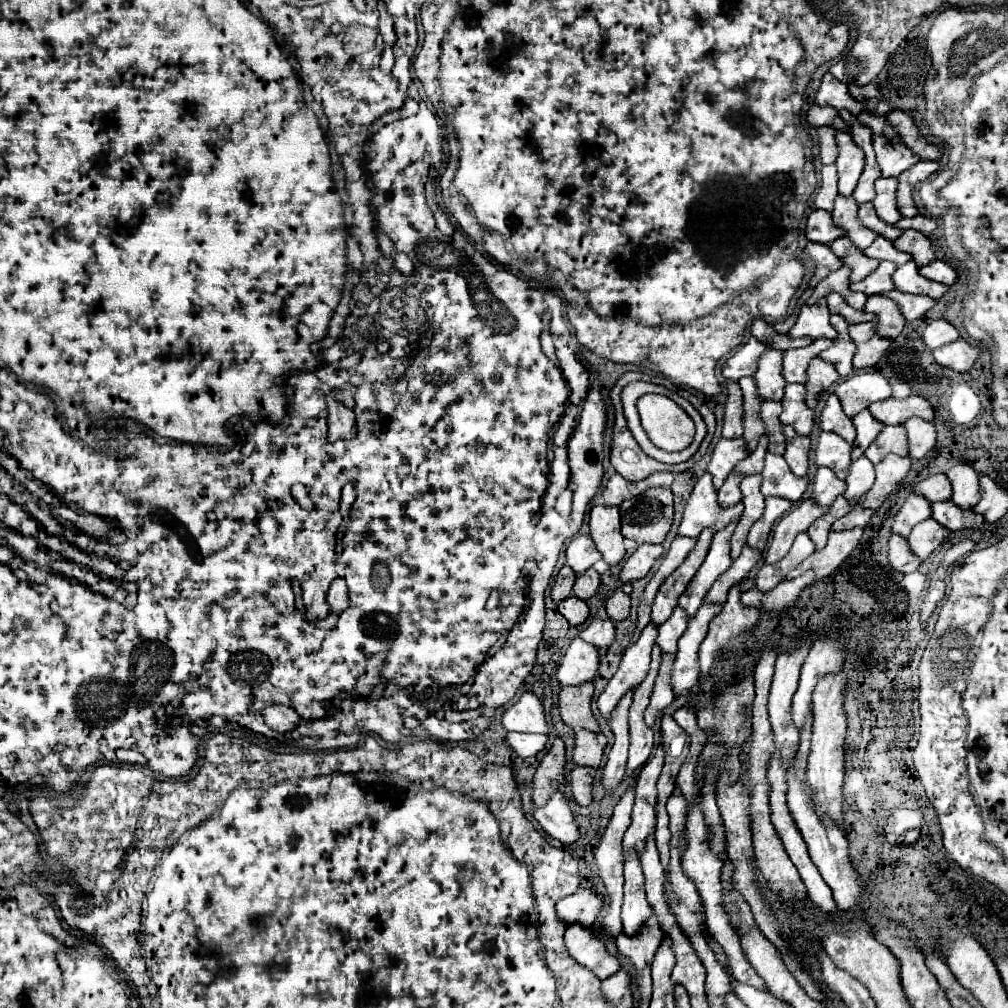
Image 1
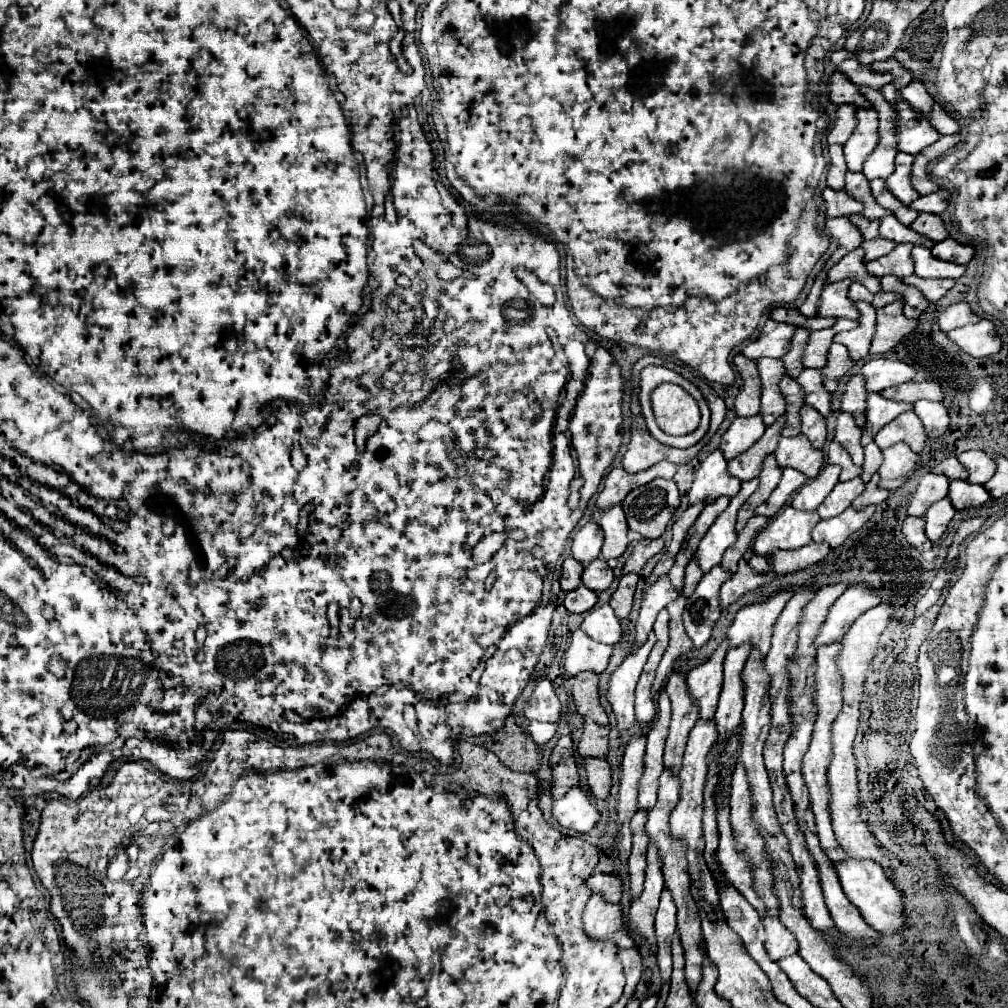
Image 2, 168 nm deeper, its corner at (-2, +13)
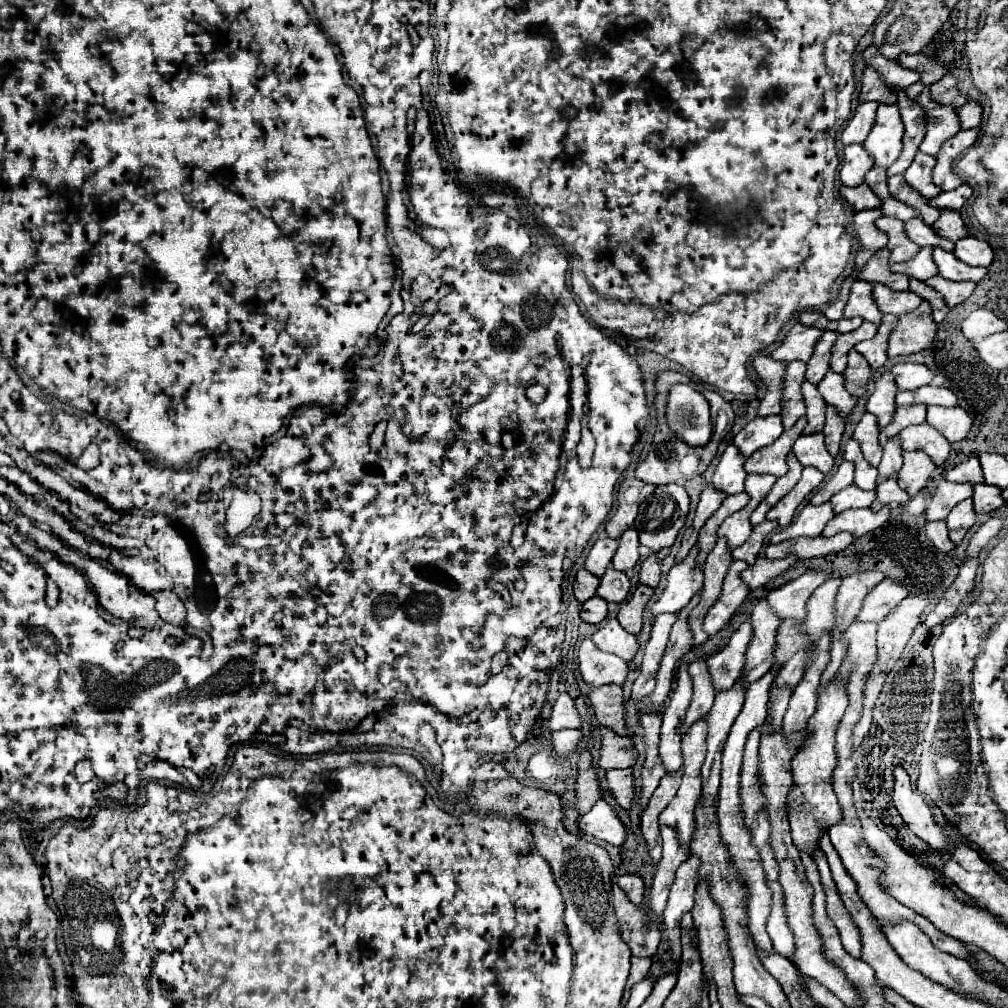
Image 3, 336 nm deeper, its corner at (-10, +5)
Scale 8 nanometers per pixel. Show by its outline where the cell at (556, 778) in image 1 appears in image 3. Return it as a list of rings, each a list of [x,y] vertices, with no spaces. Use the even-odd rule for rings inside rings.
[[[585,750],[579,758],[579,774],[577,774],[577,808],[581,814],[589,812],[597,800],[603,798],[603,790],[597,782],[597,772],[593,768],[593,758]]]

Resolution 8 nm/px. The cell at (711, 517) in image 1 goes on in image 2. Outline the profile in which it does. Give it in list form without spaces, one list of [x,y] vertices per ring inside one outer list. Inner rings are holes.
[[[721,450],[711,452],[701,468],[695,474],[693,486],[689,490],[689,504],[709,504],[721,496],[733,498],[741,490],[741,482],[737,478],[729,478],[727,474],[727,462],[721,454]]]

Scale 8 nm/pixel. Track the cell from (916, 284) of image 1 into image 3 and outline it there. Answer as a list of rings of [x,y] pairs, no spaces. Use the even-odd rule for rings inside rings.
[[[935,248],[933,250],[933,258],[937,262],[937,268],[939,268],[939,274],[947,280],[973,280],[973,282],[979,282],[989,270],[987,268],[973,268],[973,266],[967,266],[965,262],[961,262],[953,252],[947,252],[943,248]]]

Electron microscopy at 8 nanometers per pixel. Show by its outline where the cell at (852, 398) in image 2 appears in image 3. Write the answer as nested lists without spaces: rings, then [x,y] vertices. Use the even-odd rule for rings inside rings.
[[[885,372],[879,380],[875,380],[873,394],[867,402],[867,412],[879,418],[879,428],[885,428],[893,420],[895,394],[897,394],[897,384],[891,372]]]

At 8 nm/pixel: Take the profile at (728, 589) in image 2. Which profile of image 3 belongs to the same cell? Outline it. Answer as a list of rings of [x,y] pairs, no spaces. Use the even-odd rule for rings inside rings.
[[[789,554],[787,558],[781,558],[781,560],[767,560],[767,558],[759,556],[753,566],[747,566],[743,570],[741,578],[745,580],[745,584],[749,584],[749,588],[759,588],[759,586],[767,584],[773,576],[779,576],[781,572],[785,572],[795,562],[797,562],[797,556],[793,556],[793,554]]]

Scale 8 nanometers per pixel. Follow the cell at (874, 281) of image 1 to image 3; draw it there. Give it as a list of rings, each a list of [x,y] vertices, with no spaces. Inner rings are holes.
[[[925,246],[913,260],[909,260],[905,264],[891,264],[891,270],[907,274],[917,280],[927,280],[931,276],[937,276],[939,270],[937,270],[937,264],[935,264],[931,252],[933,252],[933,246]]]

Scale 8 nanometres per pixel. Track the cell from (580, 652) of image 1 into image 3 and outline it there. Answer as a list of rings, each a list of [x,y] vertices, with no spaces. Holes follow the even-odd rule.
[[[585,638],[579,648],[579,670],[583,680],[591,686],[603,686],[603,684],[623,686],[629,672],[625,660],[617,658],[615,654],[599,650],[589,638]]]

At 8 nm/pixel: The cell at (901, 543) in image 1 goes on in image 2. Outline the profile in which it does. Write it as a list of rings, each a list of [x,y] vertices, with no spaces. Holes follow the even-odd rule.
[[[907,516],[905,522],[903,522],[903,534],[905,534],[907,542],[919,552],[925,552],[933,546],[929,542],[929,538],[925,538],[923,526],[925,526],[925,520],[923,518],[913,518],[913,516]]]

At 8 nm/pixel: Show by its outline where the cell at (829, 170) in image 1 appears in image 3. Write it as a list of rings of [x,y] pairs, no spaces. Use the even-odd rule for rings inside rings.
[[[849,144],[843,152],[843,168],[839,172],[841,182],[845,186],[859,186],[865,180],[865,174],[873,168],[873,158],[863,144]]]

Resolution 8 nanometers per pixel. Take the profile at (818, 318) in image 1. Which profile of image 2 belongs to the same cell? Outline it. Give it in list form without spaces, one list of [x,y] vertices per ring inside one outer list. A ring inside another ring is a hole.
[[[841,280],[841,282],[833,282],[827,288],[823,288],[821,298],[819,298],[819,306],[817,306],[817,316],[857,320],[859,312],[855,310],[853,302],[847,298],[849,284],[851,284],[851,280]]]

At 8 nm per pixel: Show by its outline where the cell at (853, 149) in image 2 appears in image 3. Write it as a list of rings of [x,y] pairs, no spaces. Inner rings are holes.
[[[881,104],[877,110],[877,122],[863,142],[863,146],[873,154],[877,166],[889,166],[895,162],[903,150],[903,120],[899,114],[899,104]]]

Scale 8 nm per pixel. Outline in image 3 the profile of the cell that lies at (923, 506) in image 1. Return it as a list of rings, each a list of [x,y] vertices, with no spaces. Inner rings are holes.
[[[941,480],[933,500],[927,508],[927,520],[945,520],[947,514],[953,510],[953,506],[957,506],[959,502],[967,500],[973,496],[973,484],[965,482],[965,484],[953,484],[947,480]]]

